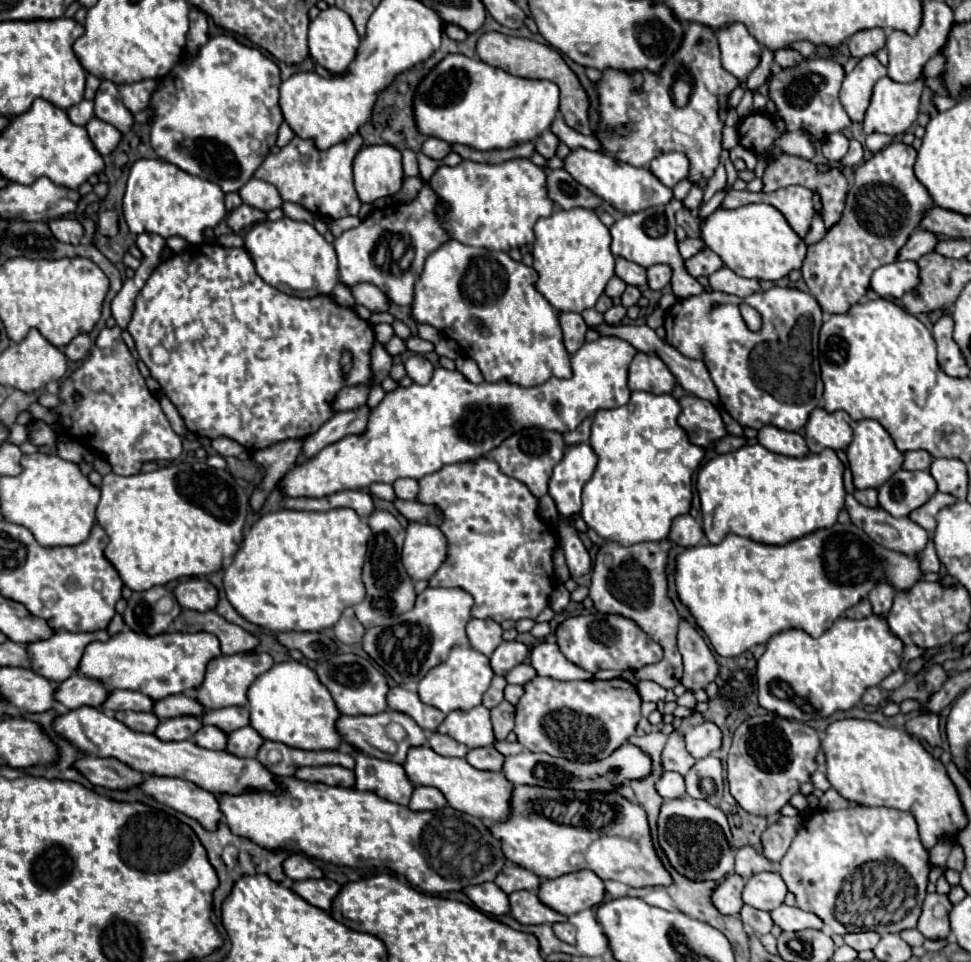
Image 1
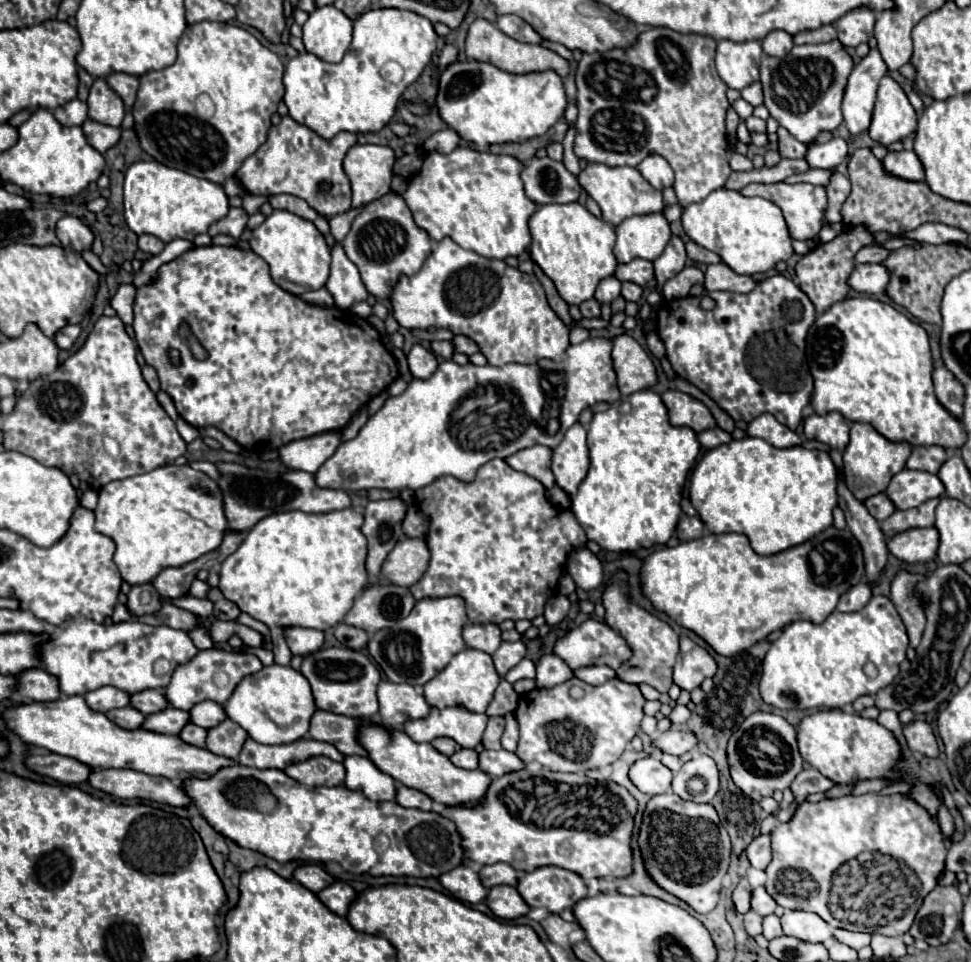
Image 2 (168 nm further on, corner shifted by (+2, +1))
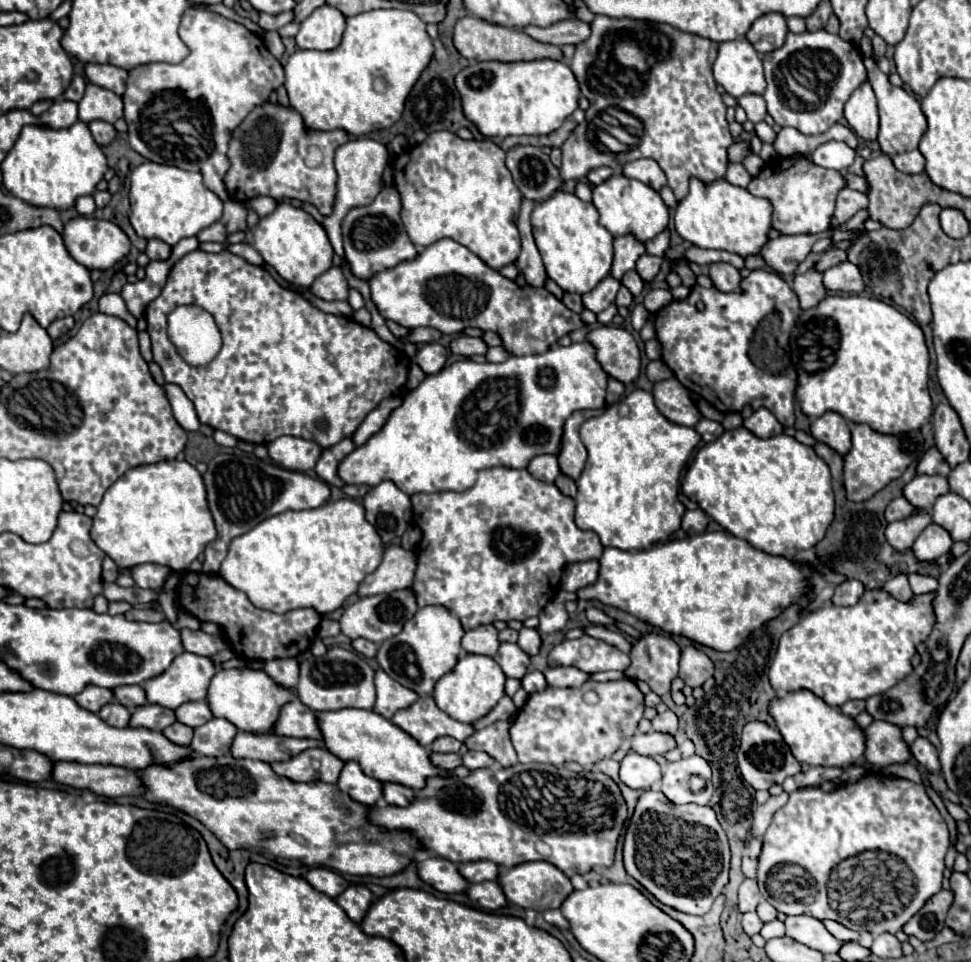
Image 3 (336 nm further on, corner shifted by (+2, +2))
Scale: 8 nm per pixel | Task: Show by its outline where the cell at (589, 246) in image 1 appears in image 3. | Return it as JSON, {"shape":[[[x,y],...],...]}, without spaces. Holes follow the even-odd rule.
{"shape":[[[557,191],[549,197],[549,201],[535,205],[531,227],[547,277],[563,291],[583,295],[595,289],[597,283],[609,275],[613,261],[613,237],[603,225],[599,225],[599,213],[593,203],[585,203],[573,193]]]}

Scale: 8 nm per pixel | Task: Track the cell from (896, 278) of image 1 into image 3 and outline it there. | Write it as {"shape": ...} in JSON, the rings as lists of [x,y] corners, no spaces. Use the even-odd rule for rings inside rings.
{"shape":[[[843,261],[823,271],[823,285],[827,291],[845,291],[845,293],[861,293],[865,289],[857,265],[849,261]]]}

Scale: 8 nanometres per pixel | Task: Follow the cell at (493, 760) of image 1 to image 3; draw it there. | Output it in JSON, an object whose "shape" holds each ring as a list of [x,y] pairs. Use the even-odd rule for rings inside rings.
{"shape":[[[429,753],[429,759],[431,759],[431,763],[435,765],[435,767],[439,767],[439,769],[445,769],[445,771],[451,771],[451,769],[455,769],[455,767],[459,767],[461,765],[461,755],[457,755],[457,753],[449,753],[449,755],[443,755],[443,753]]]}

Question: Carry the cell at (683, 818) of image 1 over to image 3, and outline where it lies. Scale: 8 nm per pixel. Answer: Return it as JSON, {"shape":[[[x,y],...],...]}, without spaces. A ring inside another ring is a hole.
{"shape":[[[643,791],[625,831],[623,863],[627,873],[637,879],[661,905],[689,915],[705,915],[729,881],[729,843],[715,811],[711,807],[697,807],[699,813],[691,813],[695,807],[697,805],[673,805],[661,791]]]}

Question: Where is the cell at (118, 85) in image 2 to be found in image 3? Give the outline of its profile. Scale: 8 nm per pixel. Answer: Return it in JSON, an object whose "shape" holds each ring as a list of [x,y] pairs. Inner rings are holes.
{"shape":[[[87,63],[85,65],[85,77],[89,83],[95,83],[103,89],[109,89],[117,95],[123,95],[125,91],[125,79],[127,71],[115,65],[99,65],[99,63]]]}

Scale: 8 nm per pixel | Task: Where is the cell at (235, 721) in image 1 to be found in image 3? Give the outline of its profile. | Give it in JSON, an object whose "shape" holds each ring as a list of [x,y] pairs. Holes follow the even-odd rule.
{"shape":[[[195,701],[195,703],[185,703],[185,705],[177,707],[175,717],[183,725],[199,727],[199,725],[205,725],[209,719],[213,719],[213,713],[211,713],[207,701]]]}

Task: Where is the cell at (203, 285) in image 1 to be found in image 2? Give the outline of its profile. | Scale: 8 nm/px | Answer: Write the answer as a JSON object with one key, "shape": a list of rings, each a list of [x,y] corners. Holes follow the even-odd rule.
{"shape":[[[215,244],[213,246],[201,246],[201,248],[195,246],[195,248],[187,250],[181,258],[175,258],[173,262],[167,262],[165,266],[161,266],[157,270],[157,274],[145,286],[137,288],[133,312],[135,312],[135,318],[133,318],[131,326],[135,330],[135,340],[139,344],[139,350],[145,358],[145,362],[157,370],[161,390],[167,392],[173,398],[179,416],[195,428],[215,426],[217,430],[225,432],[231,440],[235,440],[239,446],[243,446],[245,450],[255,452],[255,454],[269,452],[269,450],[279,450],[281,446],[285,446],[293,440],[309,438],[309,436],[325,432],[325,430],[341,430],[363,404],[367,404],[373,396],[383,392],[395,378],[399,378],[399,368],[397,368],[395,356],[385,350],[385,346],[381,342],[381,334],[369,324],[369,320],[359,318],[353,312],[341,310],[337,306],[335,308],[325,308],[323,312],[321,310],[317,312],[317,308],[313,304],[307,304],[299,296],[293,296],[293,294],[281,290],[271,280],[269,266],[261,256],[257,256],[253,250],[241,250],[237,246],[215,246]],[[179,326],[189,326],[189,330],[197,336],[201,346],[207,350],[205,360],[197,360],[191,354],[189,346],[179,336]],[[169,350],[179,350],[179,364],[177,366],[169,358]]]}

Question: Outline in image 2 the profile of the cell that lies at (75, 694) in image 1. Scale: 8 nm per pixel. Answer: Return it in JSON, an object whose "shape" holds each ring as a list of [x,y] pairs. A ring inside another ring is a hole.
{"shape":[[[41,668],[25,670],[17,676],[17,680],[17,694],[21,696],[29,696],[37,702],[53,702],[61,698],[61,690],[57,690],[57,678],[53,678],[53,674],[45,674]]]}

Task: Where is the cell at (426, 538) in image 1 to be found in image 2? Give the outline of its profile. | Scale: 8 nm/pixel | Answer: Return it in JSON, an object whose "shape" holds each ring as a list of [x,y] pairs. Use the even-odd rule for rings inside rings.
{"shape":[[[405,538],[387,556],[381,576],[397,586],[413,586],[429,566],[429,548],[423,538]]]}

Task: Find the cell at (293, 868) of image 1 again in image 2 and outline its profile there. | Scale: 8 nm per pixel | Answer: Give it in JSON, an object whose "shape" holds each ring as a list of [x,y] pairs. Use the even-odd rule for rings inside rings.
{"shape":[[[303,864],[303,866],[297,866],[295,872],[293,872],[293,878],[299,884],[303,884],[307,890],[311,890],[311,892],[319,892],[325,886],[329,886],[329,884],[335,882],[335,878],[329,876],[319,864]]]}

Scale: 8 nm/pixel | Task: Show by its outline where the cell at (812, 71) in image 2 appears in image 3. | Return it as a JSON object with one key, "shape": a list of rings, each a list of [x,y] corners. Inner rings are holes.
{"shape":[[[819,29],[815,33],[787,33],[781,49],[765,53],[765,77],[767,89],[763,93],[763,99],[767,103],[767,113],[773,117],[773,121],[781,127],[795,127],[803,135],[819,135],[843,117],[843,105],[847,103],[851,93],[867,79],[867,69],[863,73],[863,57],[853,43],[847,43],[839,35]]]}

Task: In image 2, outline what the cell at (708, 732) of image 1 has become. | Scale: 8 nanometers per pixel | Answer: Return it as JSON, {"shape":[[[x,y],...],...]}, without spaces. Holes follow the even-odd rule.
{"shape":[[[669,728],[667,732],[657,734],[657,738],[653,738],[653,744],[667,754],[681,756],[685,752],[691,752],[697,746],[697,736],[693,732],[687,732],[687,730]]]}

